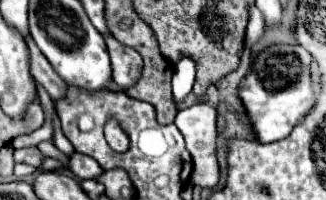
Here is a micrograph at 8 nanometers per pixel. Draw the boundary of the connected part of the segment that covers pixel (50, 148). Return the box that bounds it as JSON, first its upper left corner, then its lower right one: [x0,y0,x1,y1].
[38,140,68,166]

